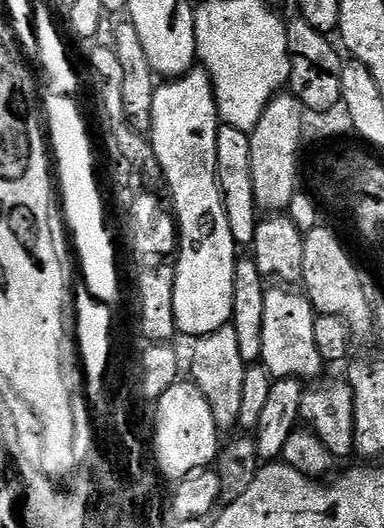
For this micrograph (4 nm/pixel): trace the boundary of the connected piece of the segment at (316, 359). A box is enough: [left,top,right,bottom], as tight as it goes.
[259,288,323,380]

